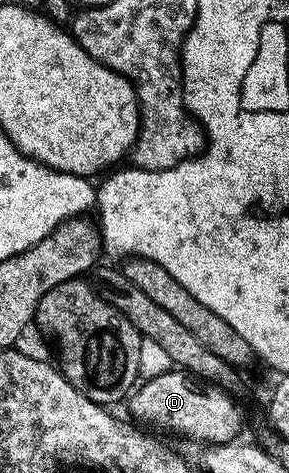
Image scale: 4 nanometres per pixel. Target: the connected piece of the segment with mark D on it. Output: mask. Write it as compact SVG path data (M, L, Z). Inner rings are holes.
M184 370L151 376L144 383L132 393L131 401L134 414L147 423L170 428L189 440L202 440L205 446L231 444L240 437L237 435L241 432L241 408L233 401L236 400L234 393L220 384L210 384L202 376L194 376Z

